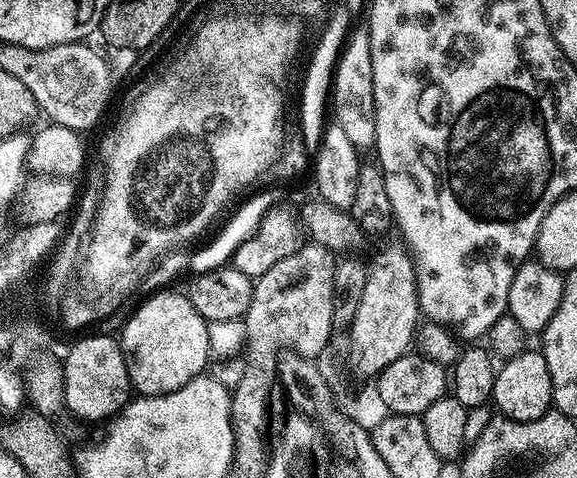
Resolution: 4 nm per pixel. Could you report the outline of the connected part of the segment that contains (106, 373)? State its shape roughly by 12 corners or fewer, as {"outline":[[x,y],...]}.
{"outline":[[83,337],[61,364],[72,418],[106,422],[132,400],[116,338]]}

